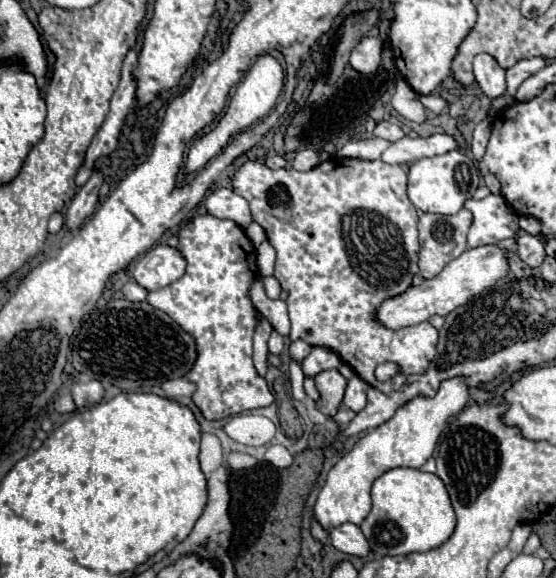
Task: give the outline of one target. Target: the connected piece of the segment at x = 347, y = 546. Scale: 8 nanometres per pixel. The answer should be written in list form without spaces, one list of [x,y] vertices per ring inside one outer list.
[[[345,522],[345,524],[337,526],[337,528],[331,528],[329,538],[331,538],[331,544],[339,552],[361,556],[361,558],[369,554],[369,544],[367,544],[365,536],[361,534],[359,526],[355,526],[351,522]]]

